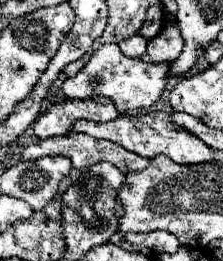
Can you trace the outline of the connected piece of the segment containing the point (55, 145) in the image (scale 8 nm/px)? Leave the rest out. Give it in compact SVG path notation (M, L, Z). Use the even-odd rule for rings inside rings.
M66 134L66 136L56 136L56 138L46 138L46 140L40 140L40 144L34 144L34 146L28 146L24 150L24 156L22 160L36 160L36 158L42 158L42 156L52 156L52 154L62 154L62 156L68 156L74 164L74 168L88 168L88 166L94 166L98 162L110 162L114 166L118 166L118 170L122 170L122 174L130 174L130 172L138 172L142 168L148 166L148 158L142 158L134 152L128 152L124 150L122 146L114 144L114 142L108 142L108 140L96 140L96 138L90 138L88 134Z

